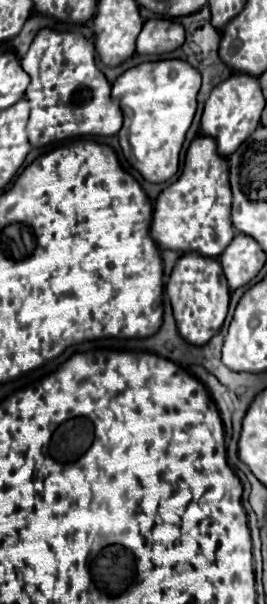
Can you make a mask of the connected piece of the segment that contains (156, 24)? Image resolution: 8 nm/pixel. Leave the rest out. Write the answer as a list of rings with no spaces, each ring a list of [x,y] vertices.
[[[148,19],[136,41],[140,55],[162,55],[172,53],[184,43],[184,27],[170,19]]]

